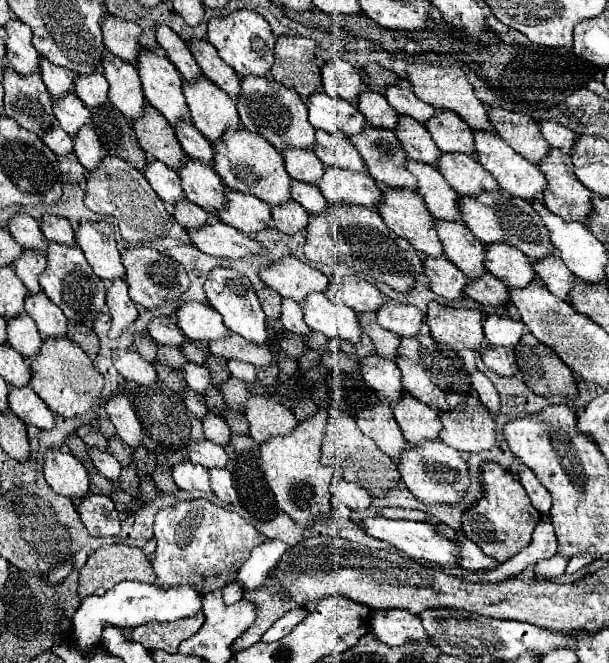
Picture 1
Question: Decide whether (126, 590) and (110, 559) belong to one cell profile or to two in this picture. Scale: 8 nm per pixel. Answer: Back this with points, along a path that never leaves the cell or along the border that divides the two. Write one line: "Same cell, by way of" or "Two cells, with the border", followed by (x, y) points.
Two cells, with the border (106, 590), (109, 590), (111, 589), (111, 587), (114, 587), (117, 583), (121, 583), (121, 581), (126, 580), (156, 582)

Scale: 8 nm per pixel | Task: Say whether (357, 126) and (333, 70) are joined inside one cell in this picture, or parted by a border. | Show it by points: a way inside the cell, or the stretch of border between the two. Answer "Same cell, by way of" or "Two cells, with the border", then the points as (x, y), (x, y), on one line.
Two cells, with the border (324, 90), (331, 97), (342, 97), (343, 99), (349, 101), (349, 103), (356, 104)

